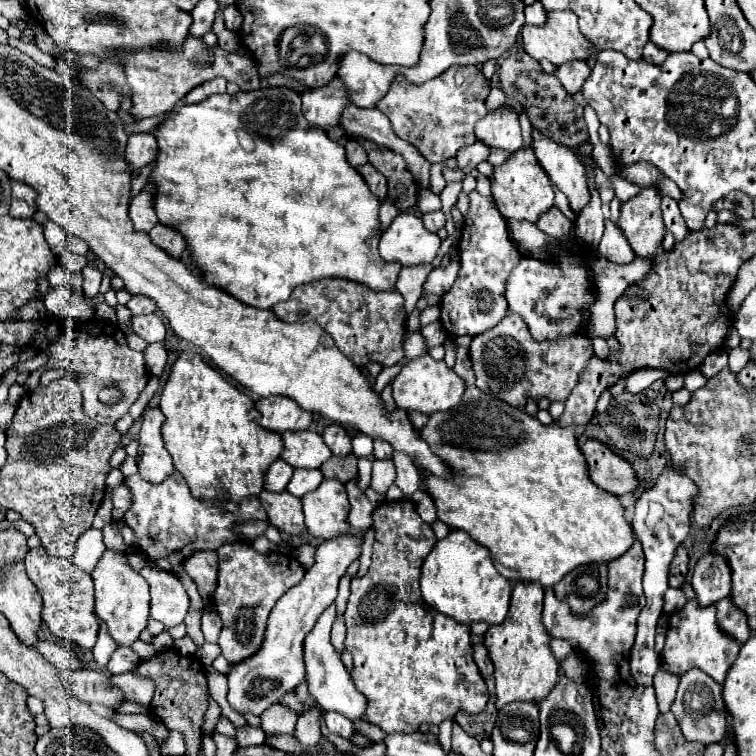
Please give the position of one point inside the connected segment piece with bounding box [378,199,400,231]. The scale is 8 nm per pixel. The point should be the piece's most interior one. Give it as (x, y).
(387, 212)

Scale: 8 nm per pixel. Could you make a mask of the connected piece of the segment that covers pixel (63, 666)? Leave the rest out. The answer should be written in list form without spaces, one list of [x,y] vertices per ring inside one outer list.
[[[38,641],[36,649],[42,653],[44,659],[48,659],[48,663],[52,663],[58,671],[74,671],[74,669],[82,669],[80,659],[68,651],[64,645],[54,643],[54,641]]]

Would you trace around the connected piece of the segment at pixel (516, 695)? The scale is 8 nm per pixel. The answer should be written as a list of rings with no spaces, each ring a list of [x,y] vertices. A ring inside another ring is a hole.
[[[518,581],[512,587],[510,611],[500,625],[490,625],[484,633],[484,645],[494,663],[496,707],[502,709],[512,701],[540,703],[558,683],[558,661],[550,651],[550,635],[542,623],[544,587],[536,581]]]

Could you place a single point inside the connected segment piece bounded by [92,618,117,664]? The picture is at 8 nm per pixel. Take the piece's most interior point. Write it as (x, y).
(105, 646)

